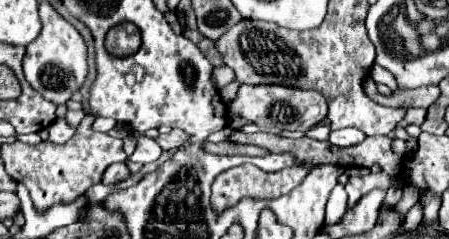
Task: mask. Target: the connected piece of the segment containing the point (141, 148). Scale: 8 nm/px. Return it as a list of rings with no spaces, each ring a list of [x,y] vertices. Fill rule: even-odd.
[[[116,124],[116,126],[128,130],[128,132],[130,132],[132,136],[136,136],[136,140],[138,140],[138,148],[134,150],[134,154],[132,154],[128,160],[132,160],[132,162],[140,162],[140,164],[150,164],[150,160],[156,162],[156,160],[160,158],[162,148],[160,148],[154,140],[150,140],[150,138],[144,136],[144,134],[136,134],[136,132],[132,132],[132,128],[130,128],[128,124]]]

